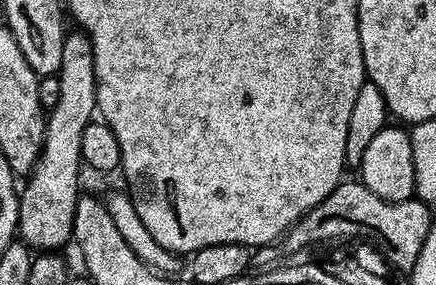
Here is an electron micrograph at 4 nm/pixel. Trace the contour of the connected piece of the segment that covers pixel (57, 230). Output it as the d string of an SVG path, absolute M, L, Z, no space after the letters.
M65 36L64 46L62 47L62 63L58 80L60 80L60 90L56 93L56 106L52 113L47 114L44 123L44 135L40 152L37 156L35 165L32 166L27 174L28 182L22 185L19 190L19 209L17 211L18 237L29 250L35 251L56 251L67 241L73 240L72 228L74 227L74 215L76 214L76 198L80 185L80 169L82 162L80 160L80 144L82 143L82 131L93 120L96 113L96 80L92 74L92 50L79 36Z

